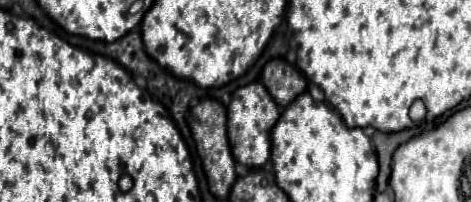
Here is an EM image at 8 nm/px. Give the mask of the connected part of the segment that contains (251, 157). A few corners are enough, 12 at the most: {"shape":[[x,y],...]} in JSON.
{"shape":[[263,84],[235,90],[231,152],[245,168],[271,158],[279,106]]}

